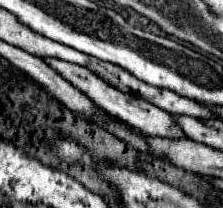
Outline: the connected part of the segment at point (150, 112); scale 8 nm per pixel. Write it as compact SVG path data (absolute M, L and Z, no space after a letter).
M45 59L45 63L49 63L49 67L53 67L53 69L57 69L63 79L69 79L69 83L73 83L73 85L75 85L77 89L81 89L85 95L89 95L89 99L93 99L103 111L107 111L109 115L119 117L121 121L125 121L127 125L135 127L137 131L143 131L145 135L151 135L151 137L185 139L185 133L183 133L183 129L175 123L173 115L169 115L167 111L155 107L153 103L149 103L149 101L145 101L145 99L141 99L141 97L135 97L135 95L117 91L115 87L109 87L107 83L101 83L101 79L97 79L97 75L93 75L89 69L79 67L79 65L75 65L75 63L65 63L65 61L59 61L59 59Z

